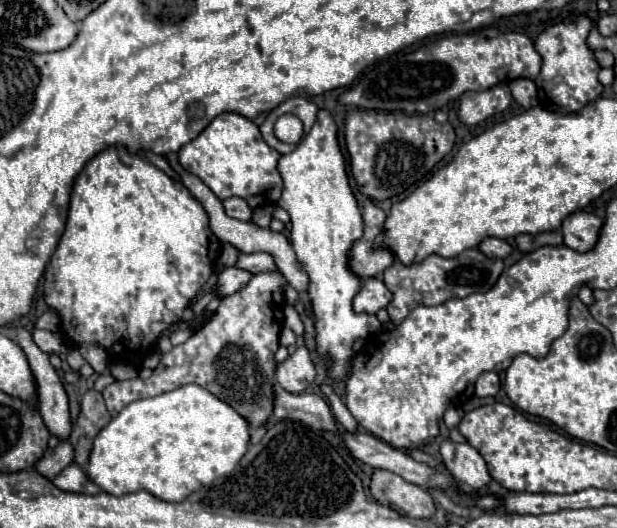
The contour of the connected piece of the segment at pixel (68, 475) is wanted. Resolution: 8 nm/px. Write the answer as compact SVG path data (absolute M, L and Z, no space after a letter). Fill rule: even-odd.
M76 464L66 466L54 478L54 486L62 488L64 492L76 492L76 494L98 494L98 492L102 492L94 482L88 480L86 472L80 466L76 466Z

